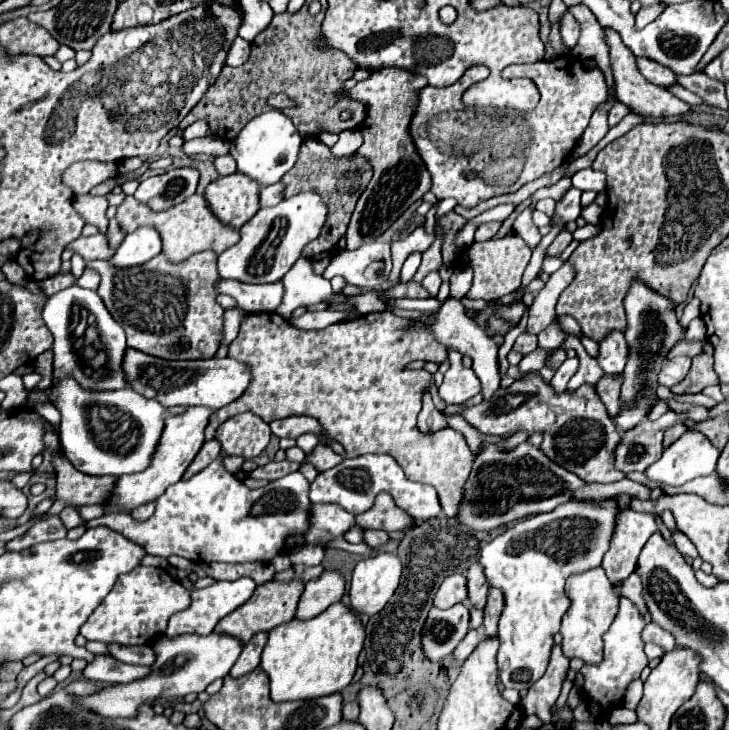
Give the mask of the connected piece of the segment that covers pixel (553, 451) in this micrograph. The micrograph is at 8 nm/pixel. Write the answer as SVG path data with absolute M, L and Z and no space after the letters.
M527 375L523 381L515 381L511 387L495 391L493 399L479 405L447 405L443 415L461 415L483 435L505 437L515 429L525 429L529 433L543 431L541 451L551 461L573 471L579 479L587 483L613 483L625 479L625 475L613 467L613 451L621 437L593 385L583 385L575 393L565 391L557 395L539 375Z

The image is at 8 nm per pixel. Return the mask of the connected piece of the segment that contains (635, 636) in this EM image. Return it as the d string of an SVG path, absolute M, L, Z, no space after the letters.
M621 597L621 605L619 605L619 613L611 625L611 629L605 633L605 657L601 663L597 665L583 665L581 667L581 675L585 679L583 683L583 695L589 697L593 703L597 703L601 707L603 713L611 711L613 707L617 707L621 703L621 697L625 695L629 683L633 683L635 679L639 679L641 671L647 667L649 659L643 653L643 639L641 639L641 631L645 627L645 621L639 613L639 609L625 597Z

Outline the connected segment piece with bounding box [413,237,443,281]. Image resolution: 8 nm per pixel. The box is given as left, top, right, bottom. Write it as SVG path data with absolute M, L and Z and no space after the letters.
M435 237L435 243L423 253L423 263L421 263L419 271L413 277L415 281L421 281L429 271L439 269L443 265L443 261L441 261L441 243L443 243L443 239L441 237Z

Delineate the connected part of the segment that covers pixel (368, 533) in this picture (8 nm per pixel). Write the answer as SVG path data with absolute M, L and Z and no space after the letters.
M365 529L363 531L363 543L367 543L369 547L377 547L389 541L389 535L385 531L375 531L375 529Z

